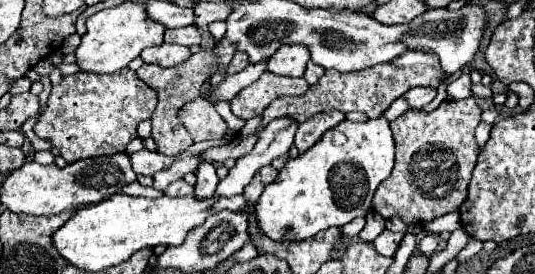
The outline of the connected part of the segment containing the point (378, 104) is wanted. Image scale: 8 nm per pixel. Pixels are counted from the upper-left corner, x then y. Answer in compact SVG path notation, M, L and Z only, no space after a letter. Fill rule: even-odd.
M408 50L402 56L398 56L392 62L384 62L384 64L376 64L358 72L346 72L340 74L336 70L326 70L324 76L312 84L308 88L306 94L302 96L292 96L292 98L278 98L274 100L262 114L262 122L260 126L268 124L274 118L280 116L292 116L298 122L304 122L308 118L312 118L318 112L326 112L326 110L340 110L340 112L364 112L368 118L376 118L378 114L382 114L396 98L400 98L406 90L416 88L416 86L430 86L430 88L438 88L442 82L446 80L446 74L442 72L442 66L438 62L436 54L428 54L428 52L420 52L420 50Z

